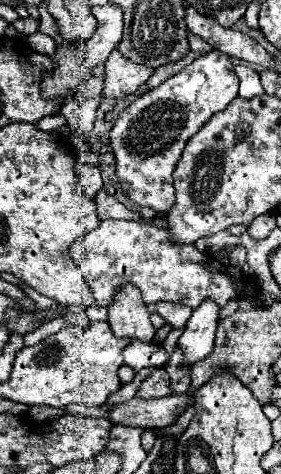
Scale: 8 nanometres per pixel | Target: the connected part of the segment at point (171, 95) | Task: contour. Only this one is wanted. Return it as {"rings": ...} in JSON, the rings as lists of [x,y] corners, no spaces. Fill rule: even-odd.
{"rings":[[[212,50],[190,66],[162,82],[158,88],[138,96],[124,108],[110,130],[110,144],[116,158],[116,176],[122,192],[136,204],[156,212],[170,212],[174,206],[172,172],[186,142],[220,110],[238,96],[238,76],[232,58]]]}

